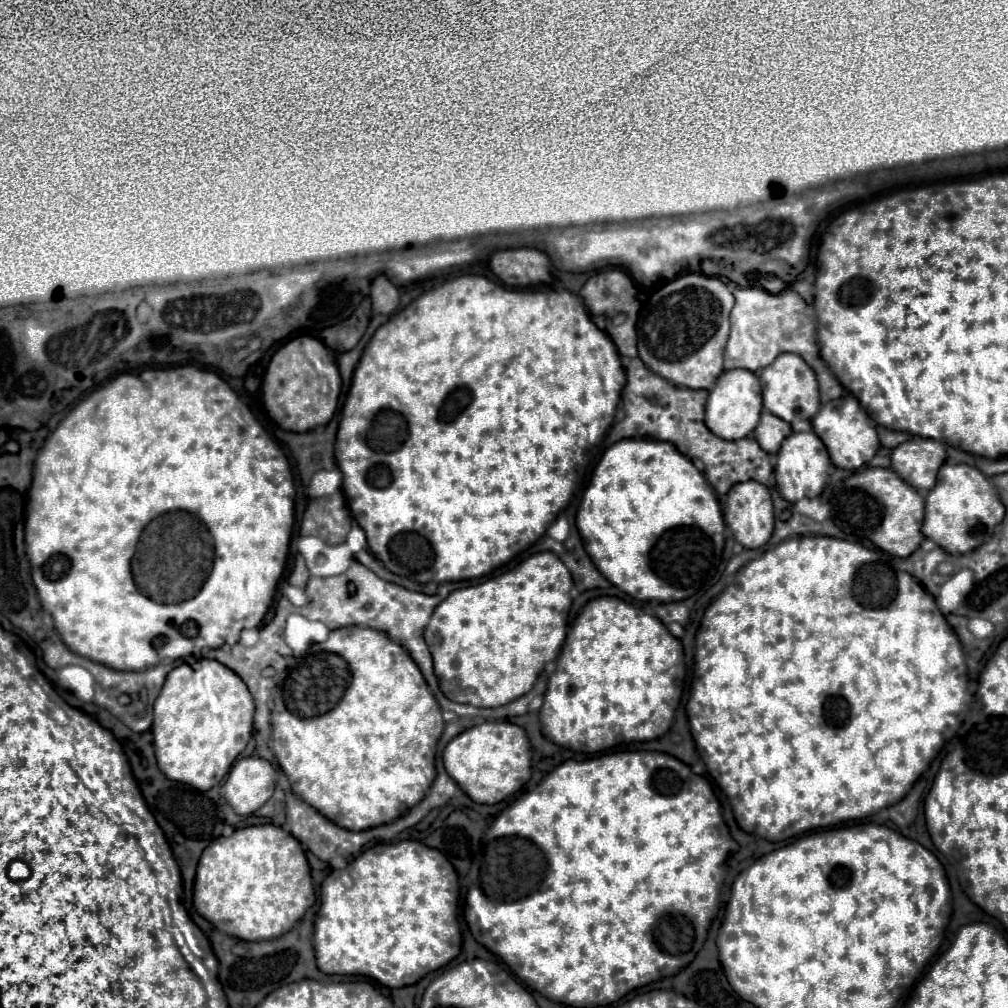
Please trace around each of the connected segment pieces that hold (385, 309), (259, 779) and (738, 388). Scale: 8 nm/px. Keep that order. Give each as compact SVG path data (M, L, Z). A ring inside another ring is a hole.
M377 275L373 279L371 303L373 303L373 311L383 313L383 315L389 315L399 307L399 291L385 275Z
M241 757L235 761L225 781L225 799L239 815L251 815L273 795L275 769L261 757Z
M731 369L731 371L725 371L717 379L715 387L709 391L709 399L705 405L705 425L721 439L727 439L727 441L743 439L749 433L753 433L753 429L757 427L761 409L763 409L761 383L757 375L743 369Z

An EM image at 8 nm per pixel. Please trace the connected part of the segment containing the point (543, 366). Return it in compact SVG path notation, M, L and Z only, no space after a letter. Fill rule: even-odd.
M461 275L457 279L451 279L447 283L443 283L441 287L437 289L431 289L427 293L423 293L421 297L417 297L413 303L409 303L403 311L399 311L395 317L391 317L385 325L381 325L375 335L371 337L369 345L365 347L363 355L361 355L361 361L353 373L353 383L351 383L351 389L349 389L349 395L345 399L345 405L343 405L341 411L341 421L339 421L339 427L337 431L337 443L335 443L335 459L337 459L337 465L341 469L343 477L343 493L345 493L345 499L347 499L347 505L351 509L351 515L353 519L357 519L359 527L365 531L367 535L367 545L369 545L369 551L383 561L383 565L401 575L401 577L411 577L419 583L427 583L427 581L437 581L437 583L445 583L445 581L461 581L467 579L473 579L473 577L481 577L485 573L489 573L493 567L497 565L505 565L507 561L511 561L515 555L519 555L521 551L525 551L529 546L533 545L547 529L549 525L557 519L557 515L567 507L571 495L573 495L573 489L575 489L575 483L581 479L581 467L583 463L594 460L589 456L595 457L596 447L599 446L605 431L611 427L613 423L613 417L615 417L615 409L617 409L617 403L619 403L619 395L621 395L621 389L625 385L625 371L623 371L623 365L621 365L621 357L617 353L617 347L615 343L611 343L609 335L605 331L601 331L593 321L591 321L591 315L587 313L581 297L569 293L569 291L509 291L505 289L503 285L487 279L487 277L481 277L481 275Z

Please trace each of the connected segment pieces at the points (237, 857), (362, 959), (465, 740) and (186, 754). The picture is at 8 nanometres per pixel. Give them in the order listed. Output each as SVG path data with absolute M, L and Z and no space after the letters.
M257 825L237 829L231 837L218 837L203 851L197 865L193 905L199 915L211 921L219 931L243 939L265 941L285 935L315 903L315 891L311 883L311 869L301 849L301 843L287 831L275 825Z
M417 841L379 843L344 869L333 869L321 885L321 907L315 919L313 945L317 967L327 975L365 975L385 987L413 985L427 973L441 969L461 952L457 925L458 875L447 857Z
M508 720L485 721L449 741L443 753L447 773L475 803L499 803L531 779L531 745L527 733Z
M201 659L197 669L181 663L167 675L153 705L153 715L153 747L163 775L199 791L209 791L221 783L233 761L247 747L255 705L239 675L217 661Z

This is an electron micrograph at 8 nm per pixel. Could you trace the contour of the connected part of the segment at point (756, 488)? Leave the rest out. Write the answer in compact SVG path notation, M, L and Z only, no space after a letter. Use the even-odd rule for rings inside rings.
M757 481L737 483L727 493L725 501L725 523L733 531L733 537L747 549L759 549L765 545L773 533L773 503L767 487L763 487Z

